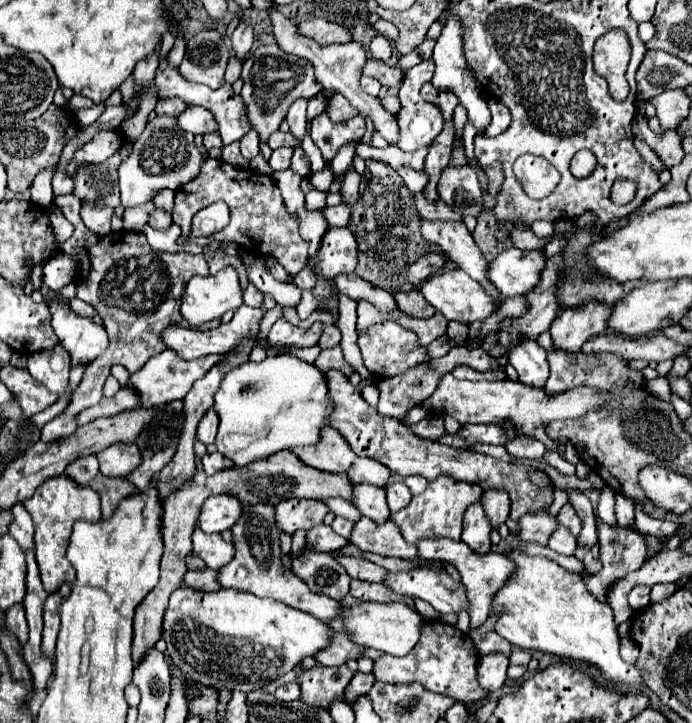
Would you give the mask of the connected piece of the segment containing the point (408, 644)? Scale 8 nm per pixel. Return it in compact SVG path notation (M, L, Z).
M364 602L364 604L356 604L356 606L346 608L344 618L332 620L332 622L328 622L328 626L336 632L342 632L342 630L348 632L352 636L352 640L362 644L362 646L384 650L386 654L392 654L392 656L404 656L416 646L424 622L426 622L426 618L418 610L414 610L406 604L400 604L400 602L390 602L390 604Z

